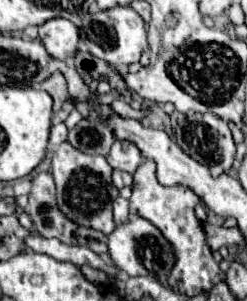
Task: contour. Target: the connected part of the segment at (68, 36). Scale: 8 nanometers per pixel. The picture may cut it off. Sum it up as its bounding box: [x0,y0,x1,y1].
[39,17,79,61]

